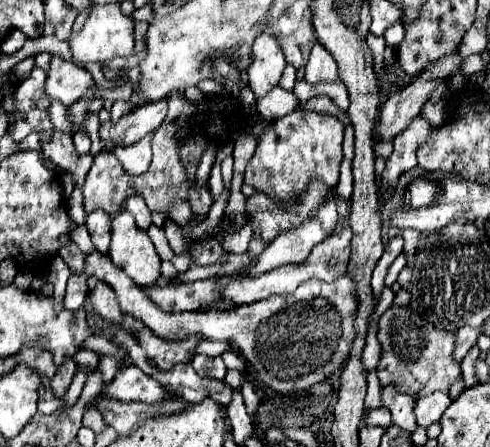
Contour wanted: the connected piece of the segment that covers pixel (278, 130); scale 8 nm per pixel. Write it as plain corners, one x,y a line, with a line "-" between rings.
317,112
287,114
257,138
257,150
247,164
244,183
283,205
303,192
313,178
323,180
327,188
335,188
339,182
339,164
343,160
341,144
343,124
335,116

